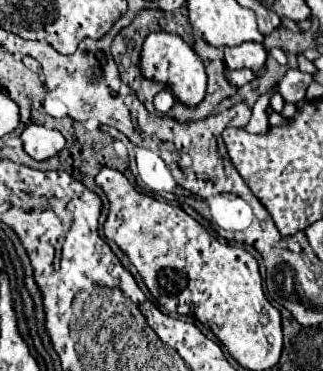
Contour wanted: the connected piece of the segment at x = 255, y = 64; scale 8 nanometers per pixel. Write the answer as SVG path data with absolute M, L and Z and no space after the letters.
M243 42L237 48L225 48L225 64L229 68L249 68L255 74L259 70L263 70L265 60L267 60L267 52L261 44L257 42Z

